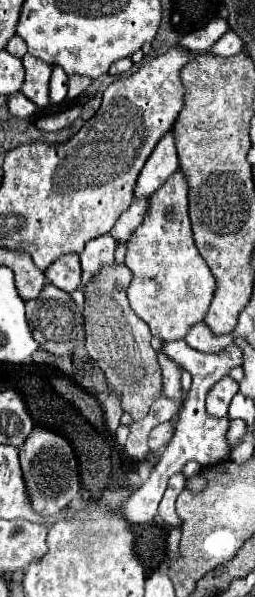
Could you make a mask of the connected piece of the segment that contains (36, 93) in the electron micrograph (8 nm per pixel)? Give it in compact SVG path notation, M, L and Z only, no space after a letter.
M26 53L22 57L24 61L24 69L26 69L26 81L22 85L22 93L36 103L38 107L48 107L50 105L50 95L48 95L48 83L50 83L50 73L52 73L52 65L44 63L42 59Z

